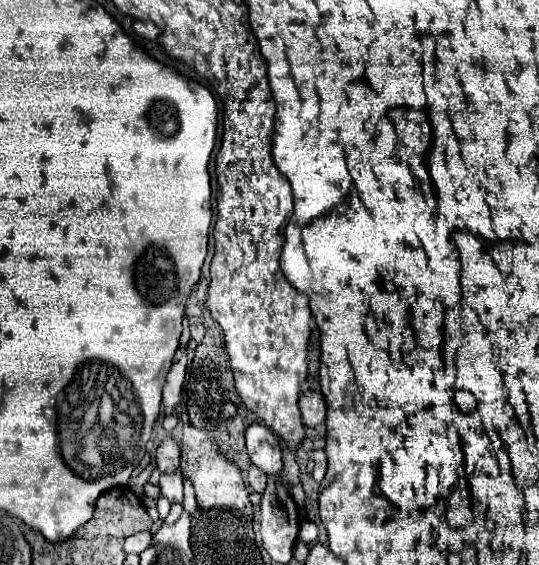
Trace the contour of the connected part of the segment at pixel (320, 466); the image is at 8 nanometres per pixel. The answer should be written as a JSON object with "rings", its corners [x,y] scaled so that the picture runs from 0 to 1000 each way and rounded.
{"rings":[[[583,795],[575,802],[575,812],[583,816],[583,848],[586,851],[597,851],[601,848],[601,837],[605,837],[605,805],[601,805],[601,795]]]}

